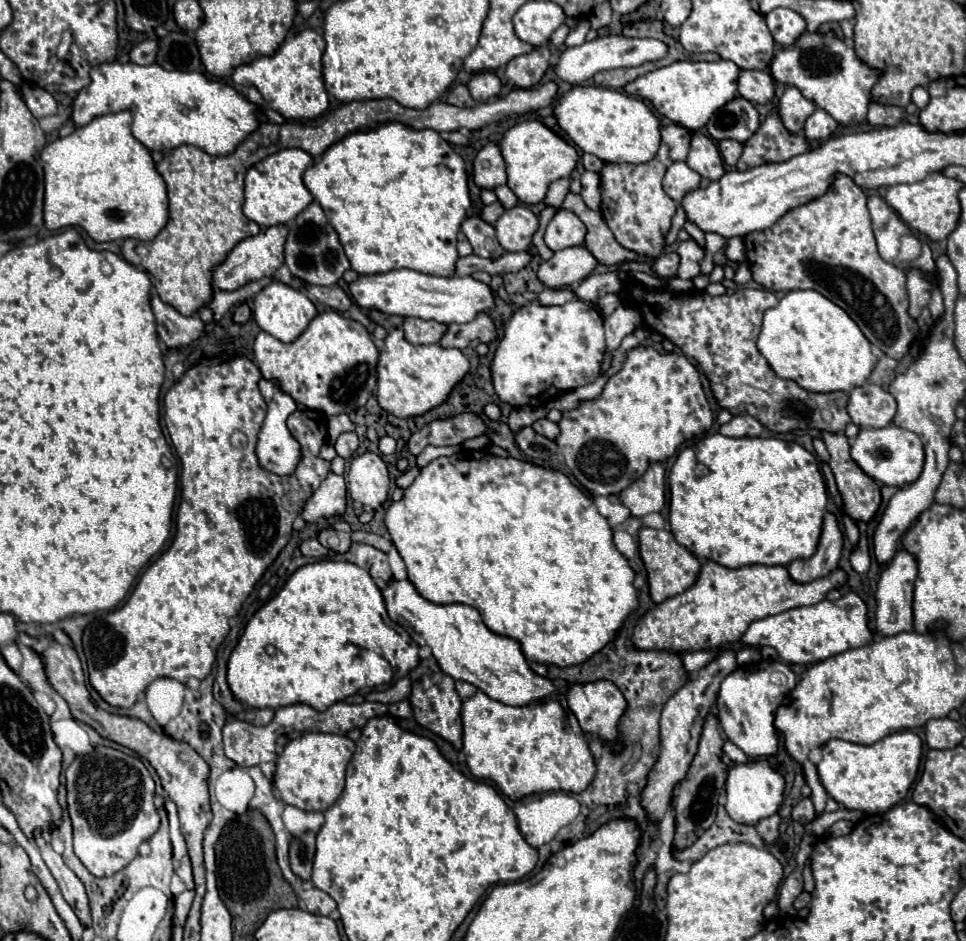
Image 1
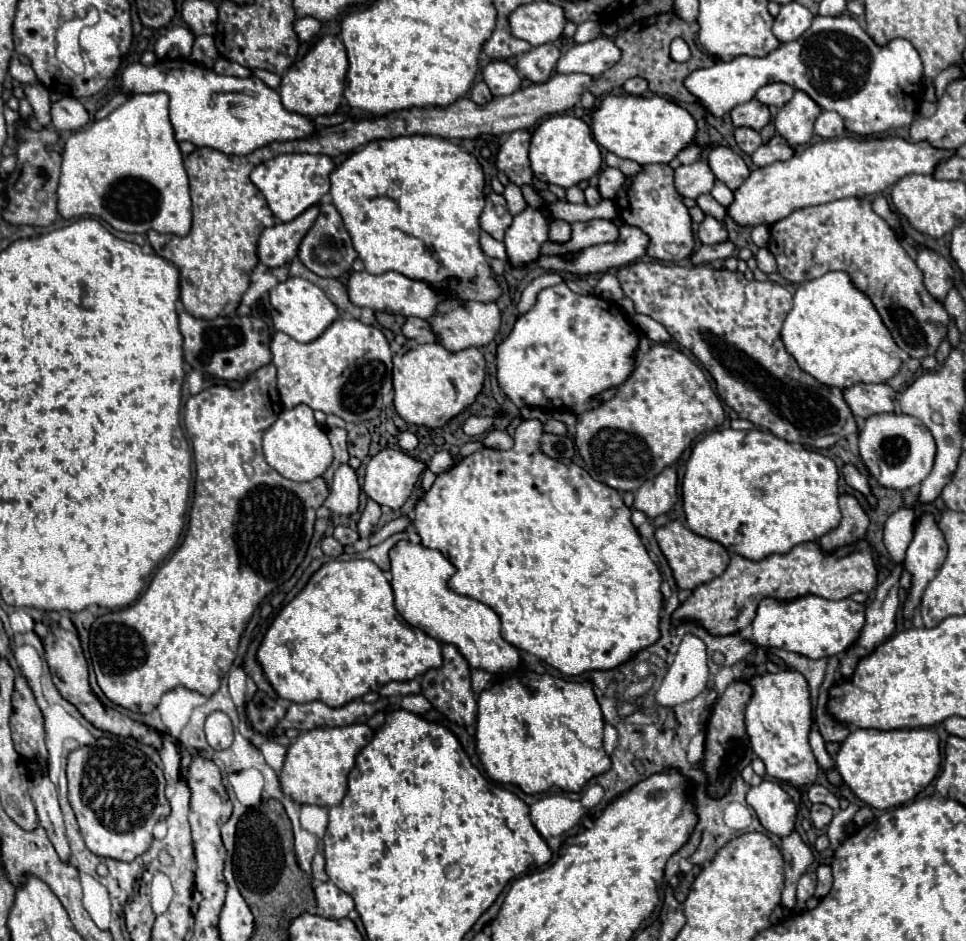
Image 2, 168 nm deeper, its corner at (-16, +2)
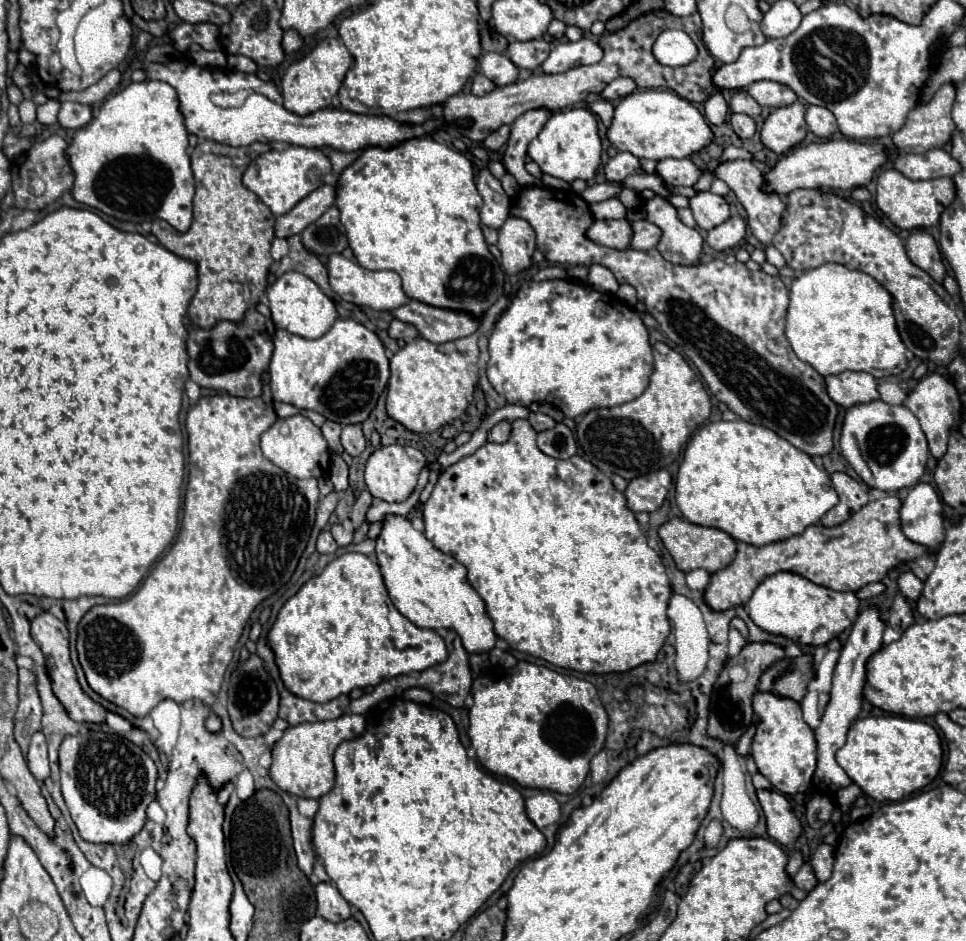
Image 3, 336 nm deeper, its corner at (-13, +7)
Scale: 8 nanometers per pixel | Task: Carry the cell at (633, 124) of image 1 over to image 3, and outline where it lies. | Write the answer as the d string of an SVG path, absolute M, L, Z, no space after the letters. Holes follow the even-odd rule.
M635 90L615 106L613 124L607 130L611 144L637 158L689 158L713 142L705 116L685 98L667 90Z

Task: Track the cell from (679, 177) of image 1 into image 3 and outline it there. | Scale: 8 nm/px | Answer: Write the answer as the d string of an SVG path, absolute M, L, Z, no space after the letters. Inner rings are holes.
M665 158L657 162L655 174L675 186L693 186L699 180L701 170L689 158L683 158L683 160Z

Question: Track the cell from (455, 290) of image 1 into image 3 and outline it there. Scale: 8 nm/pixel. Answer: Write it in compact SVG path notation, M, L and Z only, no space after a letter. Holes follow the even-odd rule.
M333 254L327 260L327 272L329 272L329 286L333 292L337 292L343 300L357 304L357 306L369 306L373 310L393 310L409 302L401 288L401 278L397 272L391 270L379 270L379 272L369 272L363 266L359 266L353 260L347 260L341 254Z

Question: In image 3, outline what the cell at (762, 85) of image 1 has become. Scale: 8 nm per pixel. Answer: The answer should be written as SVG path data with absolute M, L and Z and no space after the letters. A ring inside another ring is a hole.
M753 82L747 92L761 104L761 106L769 106L769 108L781 108L781 106L789 106L797 100L797 94L779 84L779 82Z

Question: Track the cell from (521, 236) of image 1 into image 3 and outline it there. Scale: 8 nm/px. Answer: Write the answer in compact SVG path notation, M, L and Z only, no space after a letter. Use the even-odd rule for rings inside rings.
M507 218L499 228L499 244L501 250L501 266L507 274L517 274L531 264L531 256L535 252L535 232L521 218Z

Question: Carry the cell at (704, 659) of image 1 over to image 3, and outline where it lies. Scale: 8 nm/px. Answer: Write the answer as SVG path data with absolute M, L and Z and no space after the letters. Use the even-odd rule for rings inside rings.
M775 572L767 576L745 604L751 620L769 634L793 638L801 634L801 642L825 646L831 638L845 632L859 614L859 598L855 592L837 592L819 586L795 572Z

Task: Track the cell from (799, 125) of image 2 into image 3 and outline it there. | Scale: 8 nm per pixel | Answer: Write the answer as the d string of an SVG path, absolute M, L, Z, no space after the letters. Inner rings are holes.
M797 100L791 106L777 108L769 114L761 128L761 142L765 148L783 154L801 144L807 134L805 106Z

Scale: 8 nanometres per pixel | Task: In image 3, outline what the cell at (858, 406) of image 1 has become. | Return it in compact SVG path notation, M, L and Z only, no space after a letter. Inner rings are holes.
M841 372L825 376L825 388L829 398L843 408L879 398L877 380L865 372Z

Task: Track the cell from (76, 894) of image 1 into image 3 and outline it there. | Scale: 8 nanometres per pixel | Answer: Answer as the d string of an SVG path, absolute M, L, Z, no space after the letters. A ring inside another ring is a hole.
M35 732L31 736L31 746L27 754L29 770L37 780L45 780L49 776L49 760L47 760L47 742L43 732Z

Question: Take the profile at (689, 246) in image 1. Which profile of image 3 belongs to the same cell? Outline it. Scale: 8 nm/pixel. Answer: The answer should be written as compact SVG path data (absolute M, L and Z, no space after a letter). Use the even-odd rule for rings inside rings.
M699 190L693 198L689 198L689 208L697 220L697 226L703 230L711 230L731 216L727 200L709 190Z

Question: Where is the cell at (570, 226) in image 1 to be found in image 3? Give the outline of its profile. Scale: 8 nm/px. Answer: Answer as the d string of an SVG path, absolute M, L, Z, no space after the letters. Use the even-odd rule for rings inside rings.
M595 220L595 224L587 230L587 236L601 246L615 248L615 250L627 250L633 238L631 222L621 220Z

